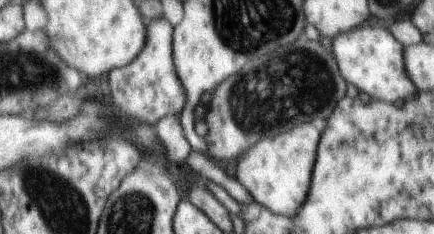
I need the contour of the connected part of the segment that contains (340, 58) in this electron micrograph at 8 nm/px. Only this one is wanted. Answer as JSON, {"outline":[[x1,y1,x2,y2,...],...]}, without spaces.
{"outline":[[371,21,365,27,353,28,326,42,331,46,332,57,336,60,341,78,347,85,353,85,361,97,395,104,415,92,415,84,408,78,404,66,405,48,378,22]]}

